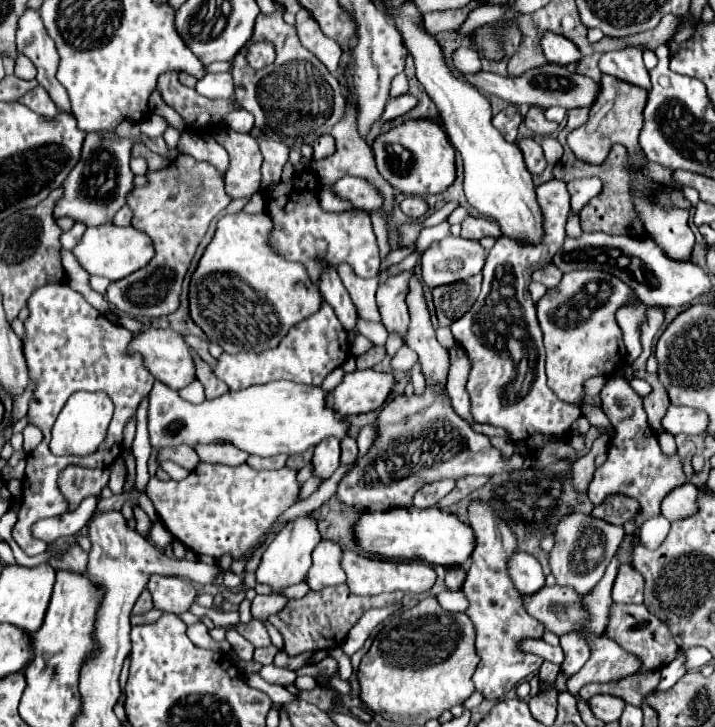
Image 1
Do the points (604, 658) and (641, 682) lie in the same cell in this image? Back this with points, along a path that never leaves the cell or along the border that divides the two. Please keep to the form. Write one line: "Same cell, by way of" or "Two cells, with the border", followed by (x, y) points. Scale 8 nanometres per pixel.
Two cells, with the border (579, 695), (580, 689), (587, 684), (607, 683), (613, 680), (625, 679), (639, 672)

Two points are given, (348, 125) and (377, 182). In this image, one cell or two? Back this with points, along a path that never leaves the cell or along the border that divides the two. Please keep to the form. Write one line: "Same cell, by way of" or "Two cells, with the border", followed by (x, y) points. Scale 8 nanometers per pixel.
Same cell, by way of (362, 154)

